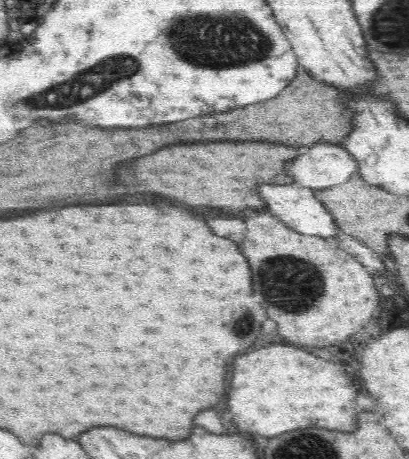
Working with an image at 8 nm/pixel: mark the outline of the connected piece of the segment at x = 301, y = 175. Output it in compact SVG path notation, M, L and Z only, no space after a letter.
M316 143L306 155L300 155L286 165L286 173L296 185L313 191L342 184L358 171L356 158L332 143Z

